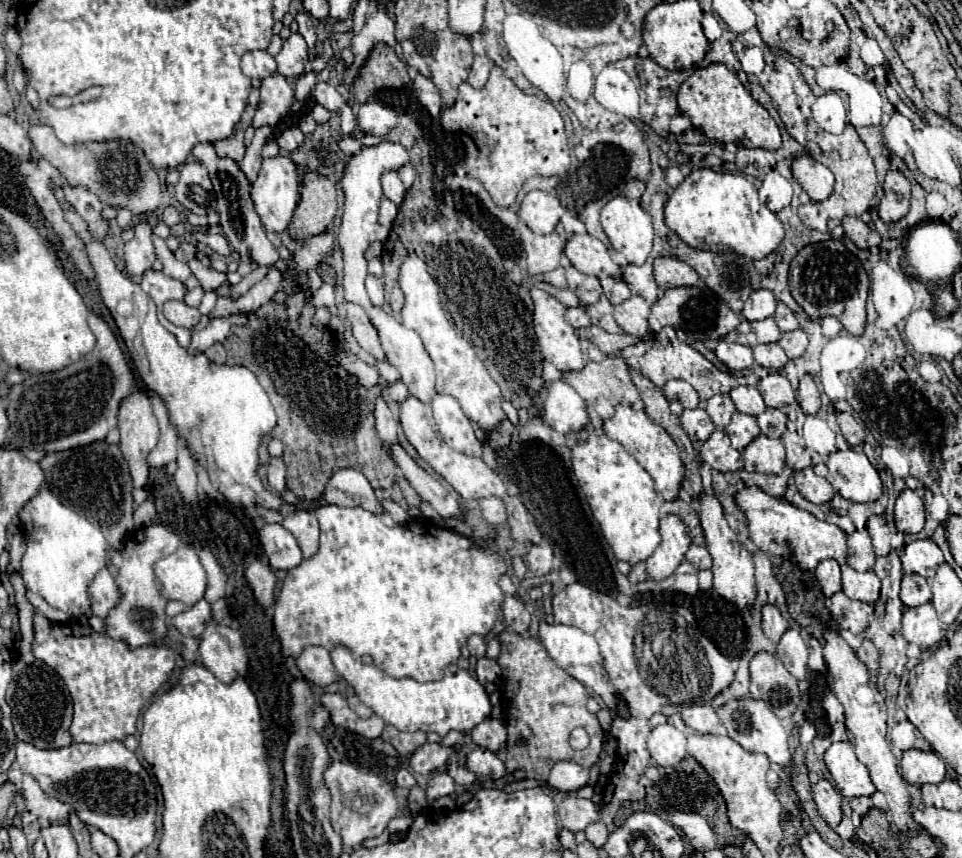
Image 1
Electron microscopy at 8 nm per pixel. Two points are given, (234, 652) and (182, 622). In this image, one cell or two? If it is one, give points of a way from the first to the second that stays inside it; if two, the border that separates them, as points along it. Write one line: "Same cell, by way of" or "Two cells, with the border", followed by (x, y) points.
Two cells, with the border (200, 638), (200, 635), (204, 632), (205, 629), (205, 622), (209, 618), (212, 618)

